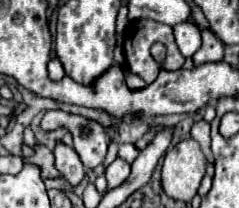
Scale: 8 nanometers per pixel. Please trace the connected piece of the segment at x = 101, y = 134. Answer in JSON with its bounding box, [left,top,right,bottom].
[42,111,108,169]

